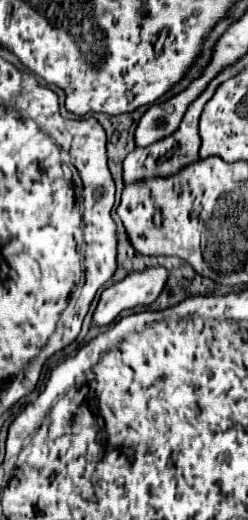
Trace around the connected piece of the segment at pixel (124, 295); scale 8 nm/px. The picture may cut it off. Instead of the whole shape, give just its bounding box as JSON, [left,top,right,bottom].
[93,267,167,325]

